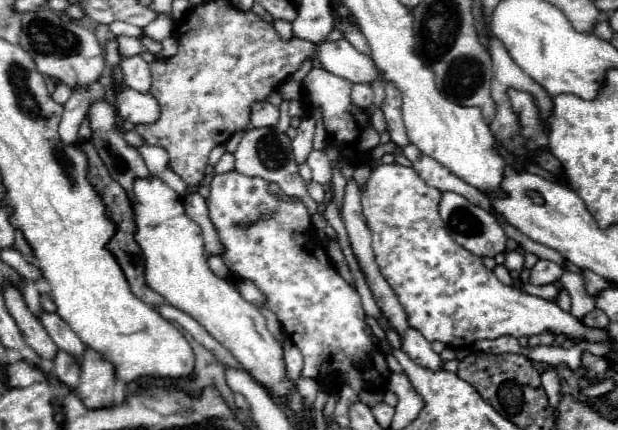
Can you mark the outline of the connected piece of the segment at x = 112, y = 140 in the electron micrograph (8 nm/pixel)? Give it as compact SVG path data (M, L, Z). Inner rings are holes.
M94 102L88 110L88 116L90 116L90 128L92 128L92 138L90 142L96 146L100 158L104 160L108 172L112 174L112 178L128 192L128 196L132 198L132 182L134 178L146 178L150 176L142 156L138 154L136 148L130 148L126 142L124 142L124 134L122 132L116 132L116 110L112 104L106 104L106 102Z

